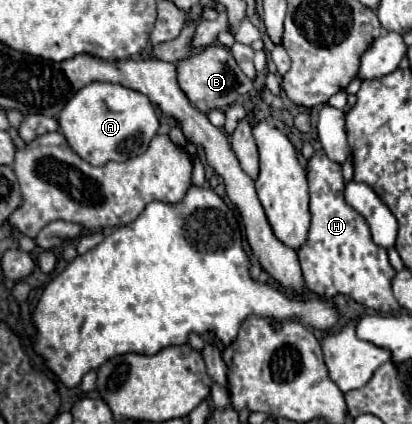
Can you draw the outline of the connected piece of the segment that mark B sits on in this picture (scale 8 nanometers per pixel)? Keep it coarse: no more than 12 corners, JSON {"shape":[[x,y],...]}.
{"shape":[[209,45],[177,65],[201,113],[227,109],[253,89],[231,51]]}

